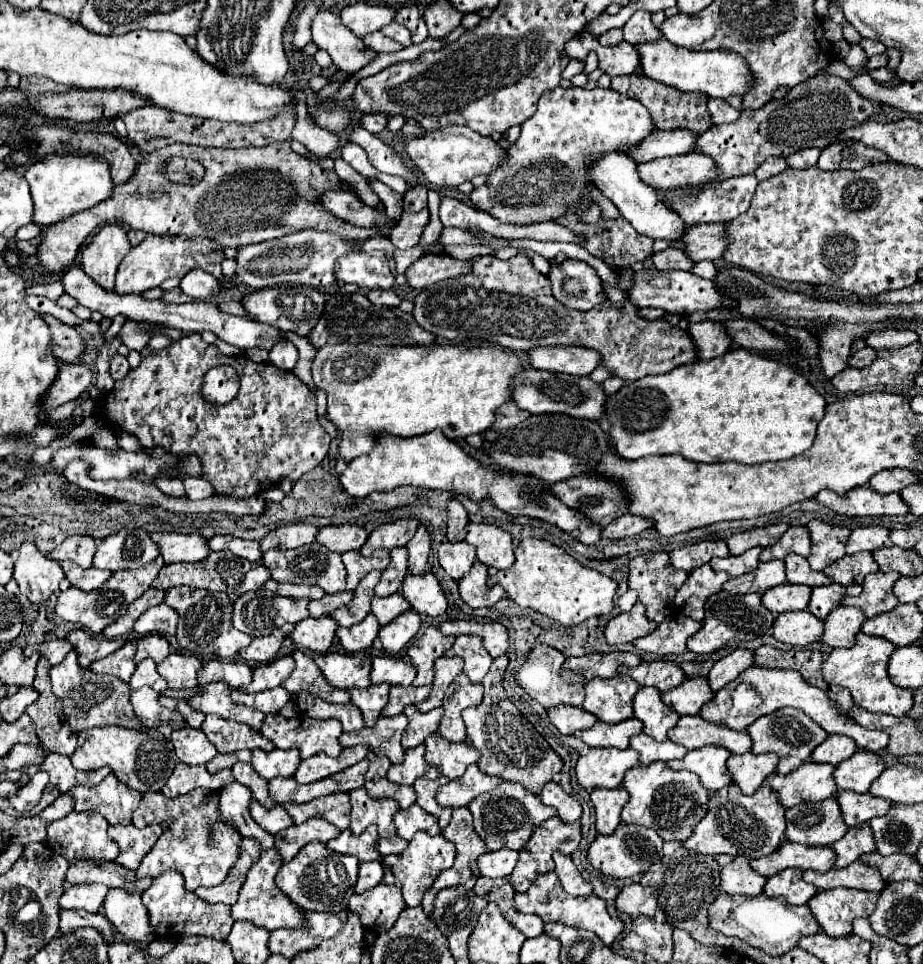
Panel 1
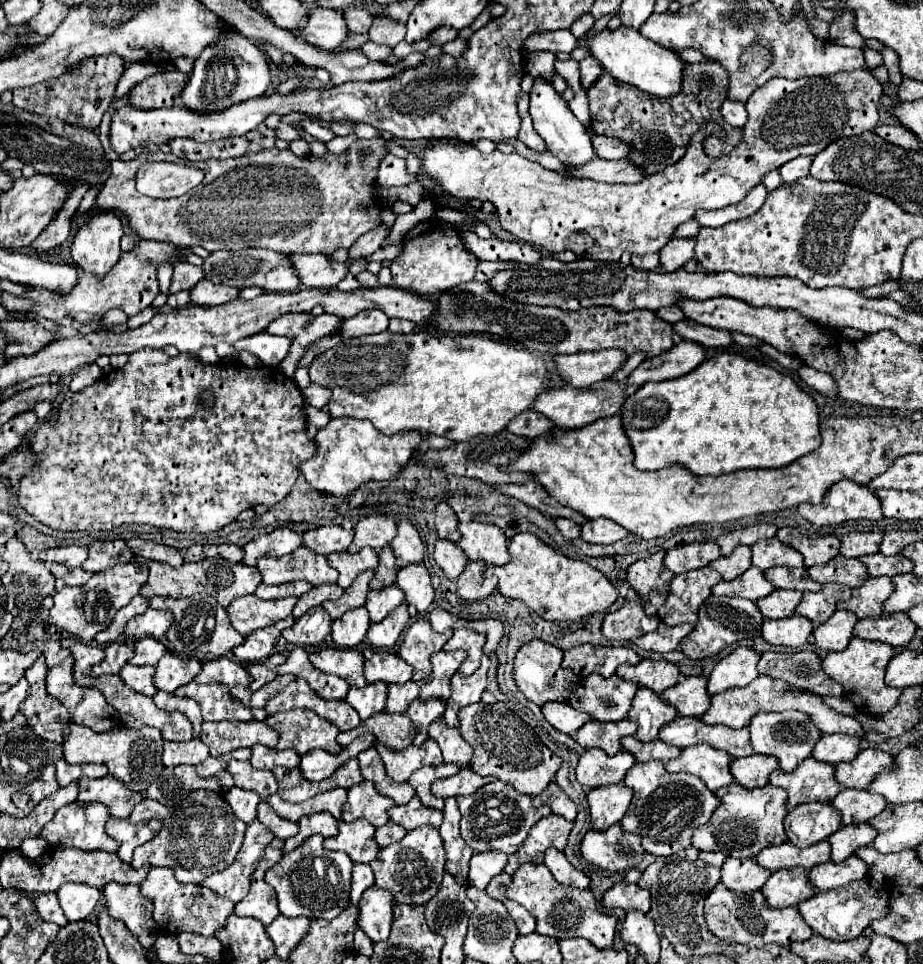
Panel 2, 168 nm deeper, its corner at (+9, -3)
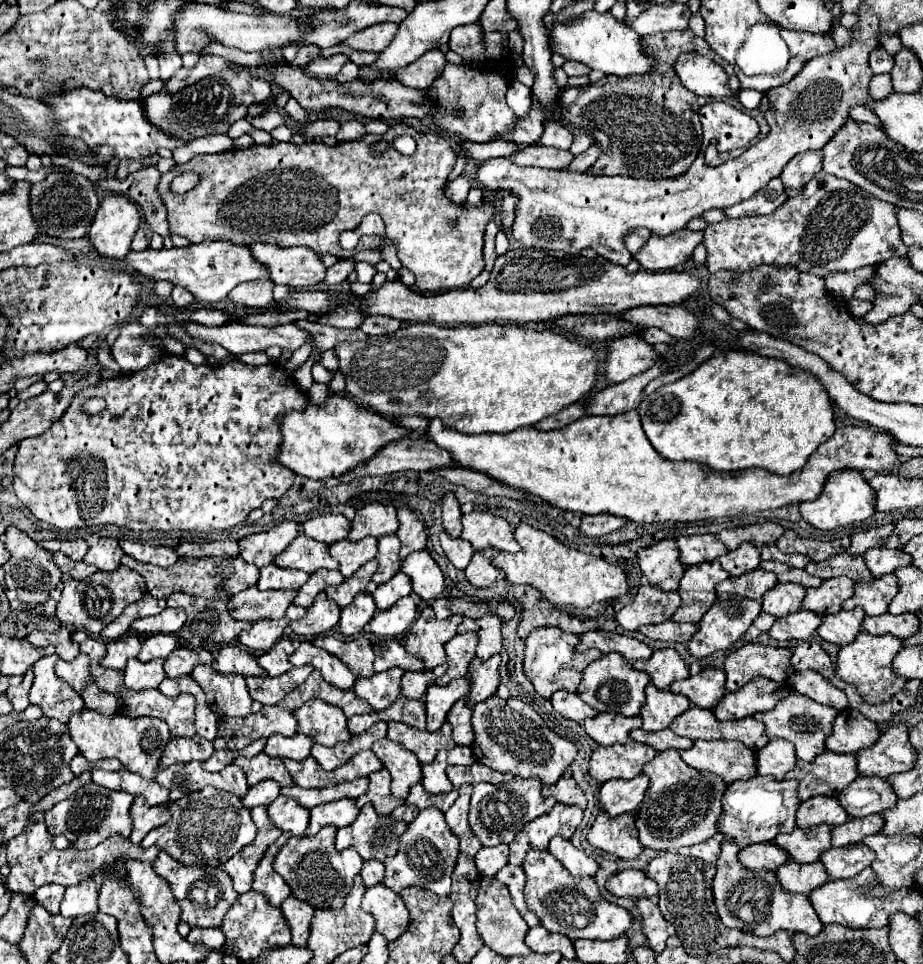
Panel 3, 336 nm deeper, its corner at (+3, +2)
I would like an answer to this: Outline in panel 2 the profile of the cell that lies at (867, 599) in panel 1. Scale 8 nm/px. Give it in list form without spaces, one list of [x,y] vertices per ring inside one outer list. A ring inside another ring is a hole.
[[[870,577],[866,585],[852,589],[852,597],[848,601],[842,601],[838,609],[846,609],[856,613],[858,619],[866,617],[880,617],[884,613],[882,605],[892,595],[894,583],[890,577]]]

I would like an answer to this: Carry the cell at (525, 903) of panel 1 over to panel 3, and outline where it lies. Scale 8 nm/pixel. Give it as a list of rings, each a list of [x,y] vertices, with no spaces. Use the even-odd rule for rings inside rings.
[[[530,850],[524,864],[524,874],[526,874],[526,886],[524,886],[524,898],[526,904],[536,916],[540,918],[542,926],[548,932],[558,932],[568,936],[570,940],[576,938],[600,938],[600,940],[614,940],[622,936],[630,924],[632,916],[628,910],[606,902],[594,878],[576,878],[568,870],[562,868],[562,864],[550,856],[548,850],[538,852]]]

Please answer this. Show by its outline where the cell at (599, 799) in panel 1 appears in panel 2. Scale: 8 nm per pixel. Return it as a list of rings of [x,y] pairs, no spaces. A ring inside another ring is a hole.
[[[624,783],[616,785],[602,785],[588,793],[588,805],[592,815],[592,829],[604,831],[614,823],[620,823],[626,815],[630,801],[632,801],[632,789],[628,789]]]

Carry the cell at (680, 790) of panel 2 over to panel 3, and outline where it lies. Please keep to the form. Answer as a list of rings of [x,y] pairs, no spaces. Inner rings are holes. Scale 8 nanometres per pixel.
[[[678,750],[658,752],[642,772],[650,778],[646,796],[636,810],[636,828],[642,846],[652,850],[678,850],[716,836],[716,820],[722,816],[720,798],[726,788],[720,776],[690,768],[682,762]]]

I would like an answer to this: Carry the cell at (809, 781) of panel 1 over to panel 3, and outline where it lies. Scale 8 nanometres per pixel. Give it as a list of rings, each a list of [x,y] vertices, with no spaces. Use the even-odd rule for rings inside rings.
[[[826,750],[814,762],[796,762],[784,778],[798,780],[798,798],[804,802],[820,794],[838,796],[856,776],[854,754],[832,754]]]

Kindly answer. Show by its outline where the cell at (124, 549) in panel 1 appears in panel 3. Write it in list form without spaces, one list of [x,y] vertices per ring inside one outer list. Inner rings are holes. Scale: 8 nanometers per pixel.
[[[100,538],[96,546],[92,546],[86,556],[84,562],[96,566],[98,570],[116,570],[120,566],[120,558],[122,558],[122,548],[118,544],[118,538]]]

